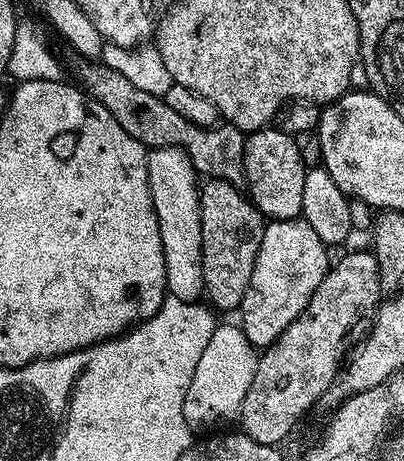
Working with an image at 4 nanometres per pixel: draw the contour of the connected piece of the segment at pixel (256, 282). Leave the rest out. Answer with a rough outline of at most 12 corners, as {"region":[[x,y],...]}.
{"region":[[303,219],[268,221],[238,310],[258,350],[329,271]]}

